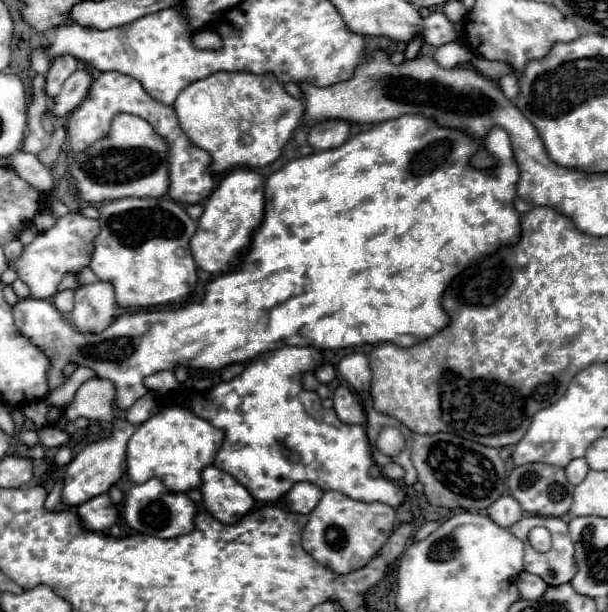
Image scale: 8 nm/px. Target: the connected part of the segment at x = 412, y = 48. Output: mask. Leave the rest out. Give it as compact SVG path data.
M415 34L415 36L407 42L407 48L405 48L405 58L407 58L407 60L413 60L413 58L419 54L421 44L423 44L423 36L421 36L421 34Z

